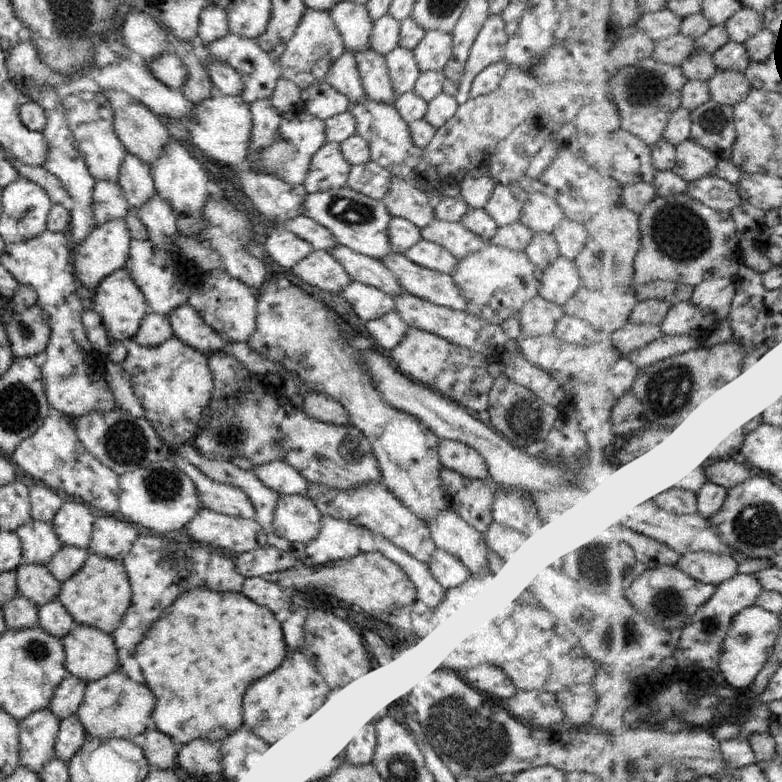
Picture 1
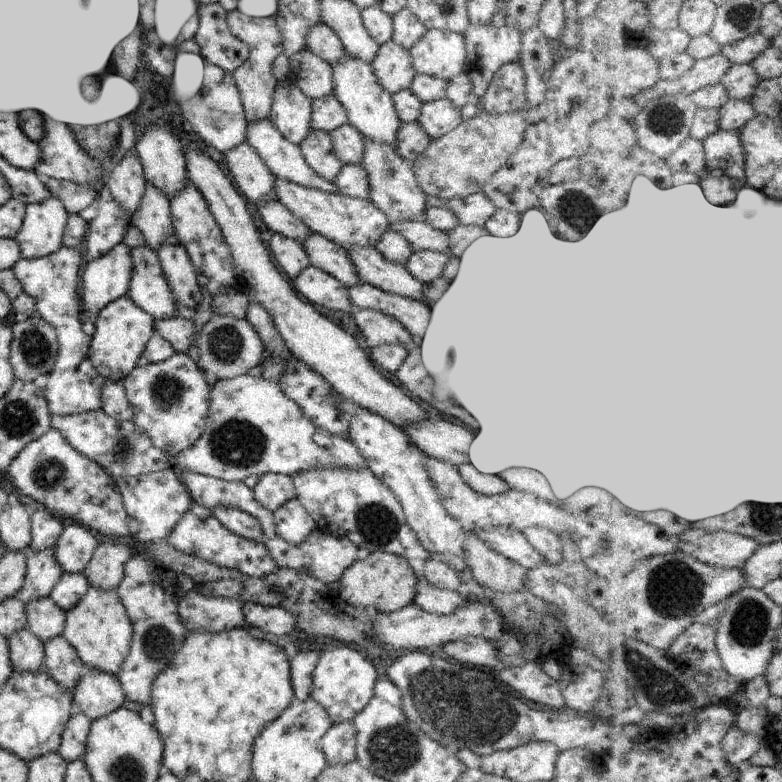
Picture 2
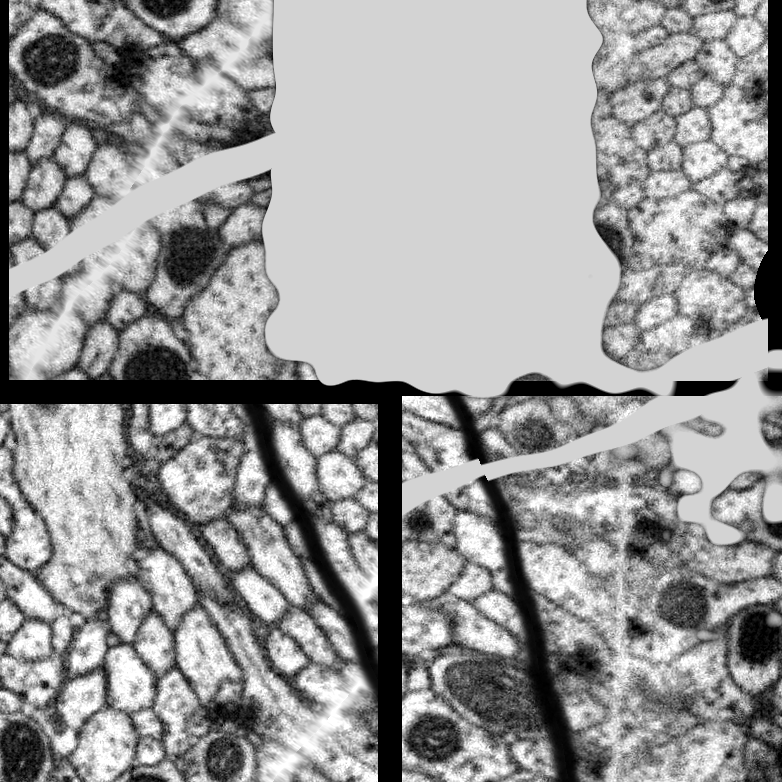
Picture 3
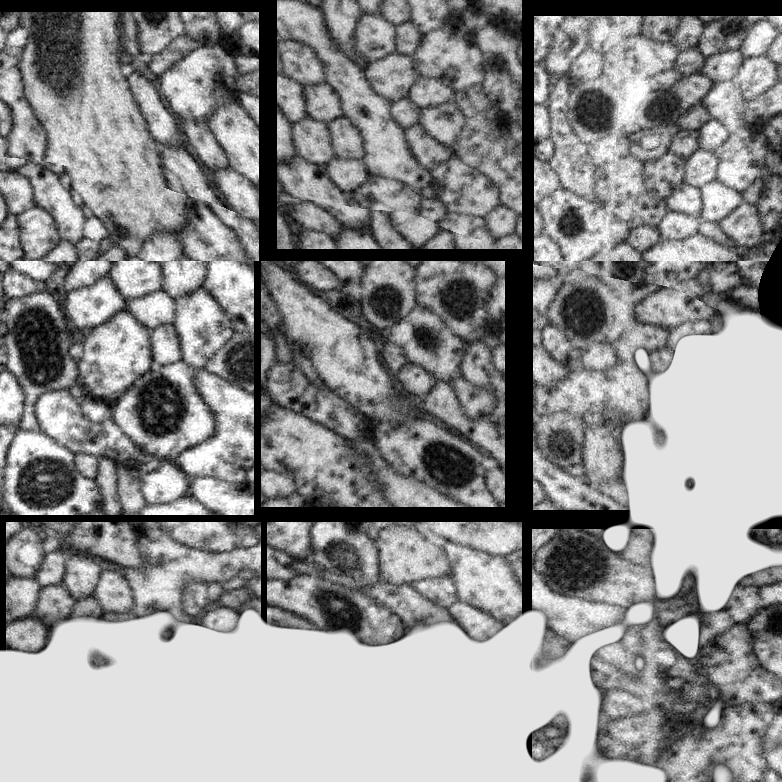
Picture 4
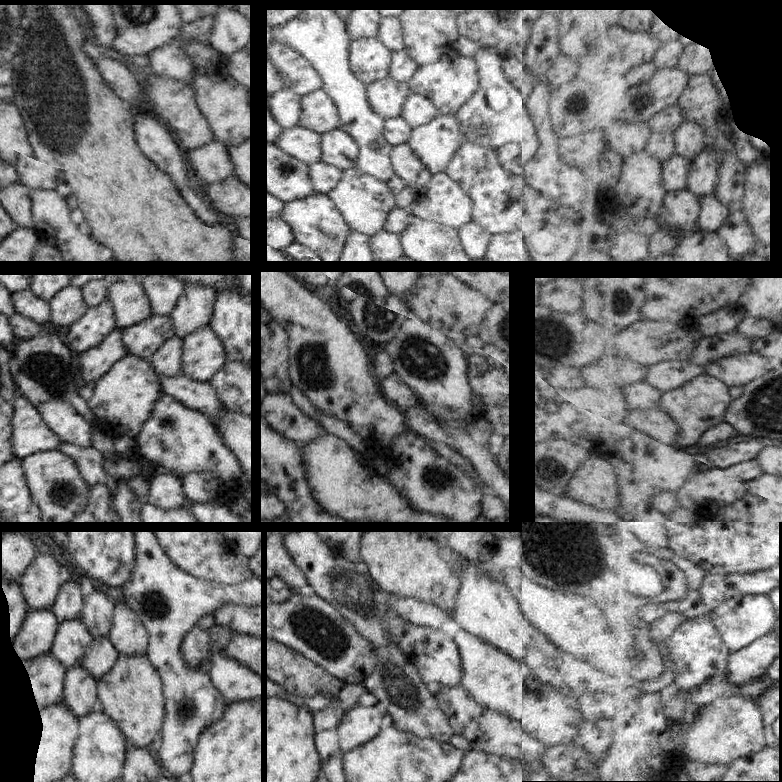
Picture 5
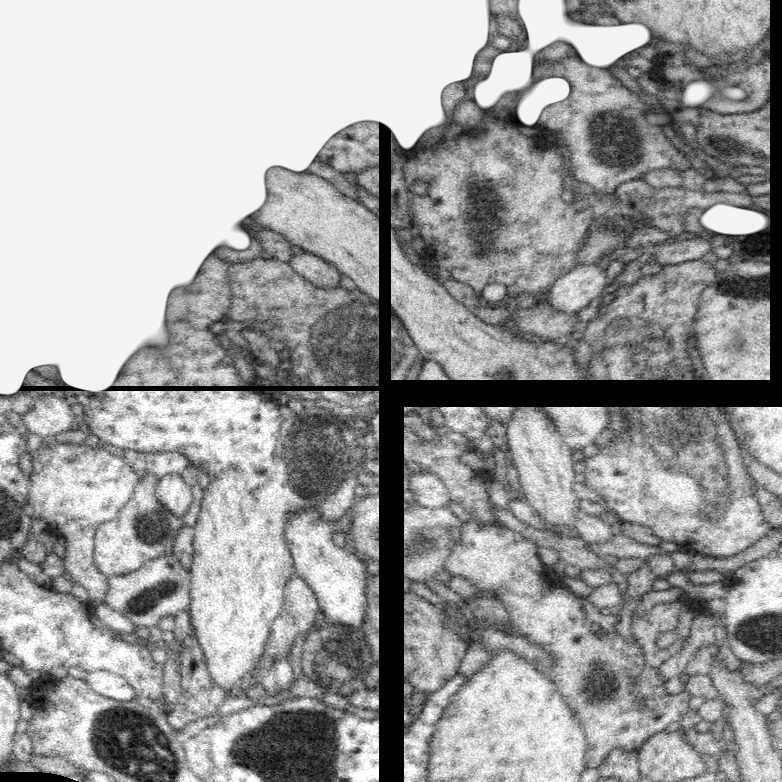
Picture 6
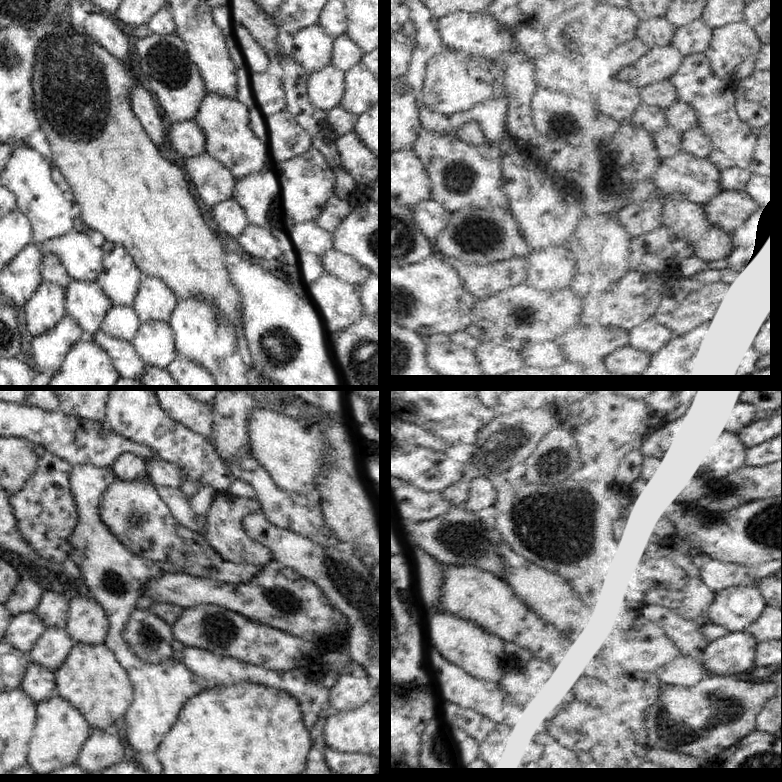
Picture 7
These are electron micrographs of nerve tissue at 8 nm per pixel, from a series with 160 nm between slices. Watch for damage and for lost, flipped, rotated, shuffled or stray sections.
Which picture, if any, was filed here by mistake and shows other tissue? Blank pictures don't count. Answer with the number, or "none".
6

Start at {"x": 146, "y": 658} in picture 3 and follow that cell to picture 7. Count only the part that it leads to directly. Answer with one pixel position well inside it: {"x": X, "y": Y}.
{"x": 152, "y": 301}

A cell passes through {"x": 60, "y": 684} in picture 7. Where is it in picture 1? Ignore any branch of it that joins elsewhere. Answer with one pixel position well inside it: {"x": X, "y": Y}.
{"x": 97, "y": 596}

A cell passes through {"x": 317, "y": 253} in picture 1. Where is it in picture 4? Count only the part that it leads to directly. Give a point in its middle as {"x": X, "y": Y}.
{"x": 314, "y": 274}

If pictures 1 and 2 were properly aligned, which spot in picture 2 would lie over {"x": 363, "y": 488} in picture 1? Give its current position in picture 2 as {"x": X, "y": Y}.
{"x": 362, "y": 498}

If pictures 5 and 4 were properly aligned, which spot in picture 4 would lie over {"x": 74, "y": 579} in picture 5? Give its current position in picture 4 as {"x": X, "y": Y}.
{"x": 57, "y": 563}

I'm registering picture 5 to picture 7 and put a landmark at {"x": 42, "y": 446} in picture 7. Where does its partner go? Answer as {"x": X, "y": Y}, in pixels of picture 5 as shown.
{"x": 78, "y": 464}

